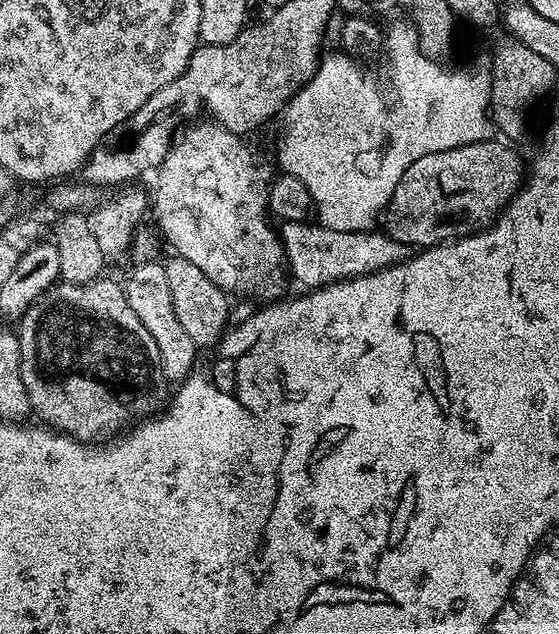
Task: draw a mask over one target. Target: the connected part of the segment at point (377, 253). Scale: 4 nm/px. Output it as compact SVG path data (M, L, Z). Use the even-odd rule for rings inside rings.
M289 220L282 228L282 243L287 271L305 289L322 288L326 284L337 284L340 280L353 280L371 272L381 272L395 264L401 264L410 255L409 245L385 236L383 231L347 232L330 230L319 222L310 224L305 220Z

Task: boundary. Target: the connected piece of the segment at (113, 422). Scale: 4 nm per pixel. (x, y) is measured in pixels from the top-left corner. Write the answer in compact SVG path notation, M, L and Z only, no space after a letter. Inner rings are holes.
M101 278L85 284L57 282L29 306L18 320L22 354L22 386L30 398L34 416L41 425L65 432L73 440L103 442L129 427L128 416L141 412L147 418L166 404L164 371L160 368L158 346L138 314L130 310L123 287Z

